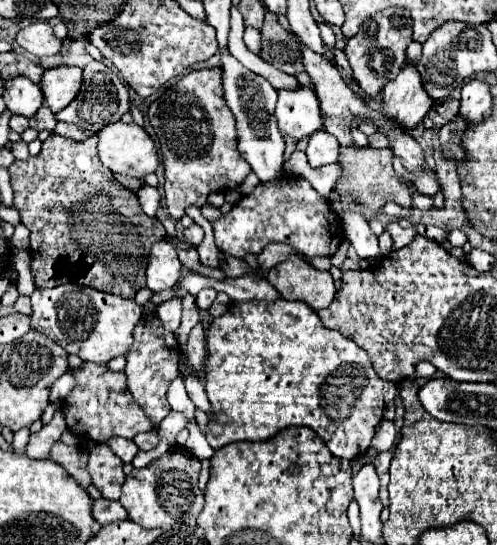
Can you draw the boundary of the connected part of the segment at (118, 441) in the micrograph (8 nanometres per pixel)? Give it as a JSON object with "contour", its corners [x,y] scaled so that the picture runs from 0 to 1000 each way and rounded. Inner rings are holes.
{"contour":[[[223,802],[223,809],[211,809],[211,813],[223,820],[223,828],[227,828],[247,850],[264,850],[264,842],[280,831],[280,820],[276,820],[268,809],[260,809],[260,806]]]}

